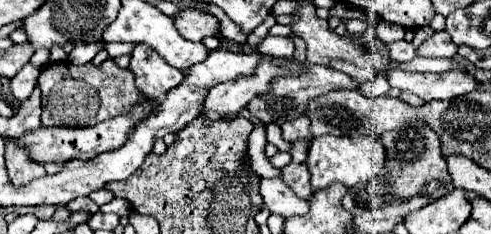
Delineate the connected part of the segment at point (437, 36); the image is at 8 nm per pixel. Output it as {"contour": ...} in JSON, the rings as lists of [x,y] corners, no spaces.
{"contour":[[[446,31],[434,33],[418,47],[420,57],[454,57],[456,51],[458,51],[458,47],[452,43],[452,39],[450,39],[450,35],[446,35]]]}

